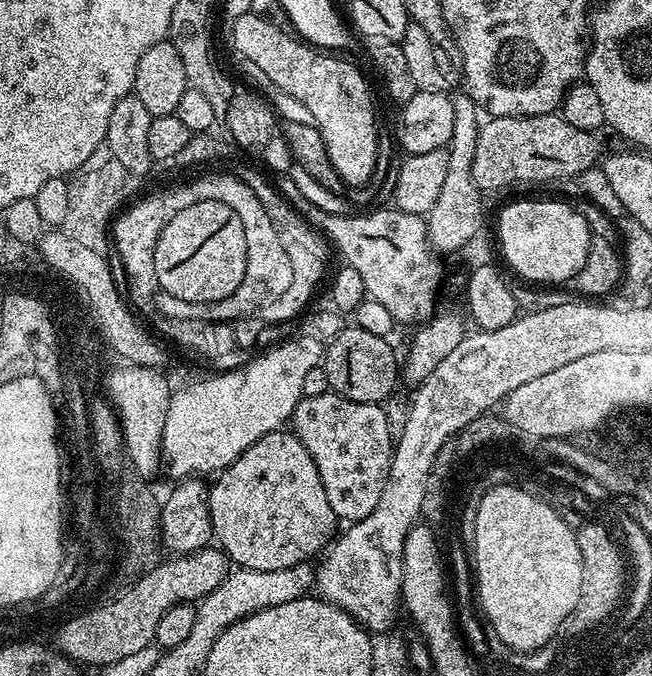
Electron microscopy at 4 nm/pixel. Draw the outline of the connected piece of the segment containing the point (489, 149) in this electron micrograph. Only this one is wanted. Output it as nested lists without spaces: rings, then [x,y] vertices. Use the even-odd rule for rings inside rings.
[[[557,113],[497,116],[488,120],[479,127],[472,166],[473,179],[484,192],[516,184],[568,182],[595,167],[603,153],[595,133],[578,130]]]

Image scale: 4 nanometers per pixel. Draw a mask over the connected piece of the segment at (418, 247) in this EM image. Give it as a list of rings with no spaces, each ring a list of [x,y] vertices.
[[[395,207],[380,208],[377,212],[368,212],[365,216],[357,216],[356,214],[347,215],[348,222],[348,236],[336,236],[336,239],[330,242],[331,247],[340,251],[340,256],[344,259],[343,263],[349,268],[358,270],[358,275],[362,277],[364,283],[364,291],[371,299],[382,302],[382,306],[386,306],[386,310],[390,310],[390,314],[395,318],[397,325],[410,324],[414,322],[415,325],[421,325],[432,319],[434,313],[437,311],[436,295],[440,292],[440,283],[444,280],[444,268],[440,265],[441,257],[438,255],[436,249],[432,247],[428,240],[427,223],[425,217],[415,216],[414,214],[406,214],[405,212],[397,210]]]

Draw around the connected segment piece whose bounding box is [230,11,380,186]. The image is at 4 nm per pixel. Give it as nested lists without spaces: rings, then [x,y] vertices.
[[[252,11],[231,21],[230,28],[237,54],[308,111],[307,119],[322,134],[326,154],[330,154],[330,162],[338,170],[341,181],[348,186],[367,185],[380,156],[380,140],[376,137],[378,108],[369,100],[360,76],[353,72],[353,61],[339,60],[336,57],[339,55],[313,47],[291,31],[277,30]]]

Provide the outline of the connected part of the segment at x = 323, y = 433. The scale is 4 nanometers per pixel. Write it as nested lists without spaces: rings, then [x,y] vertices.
[[[329,390],[326,394],[305,396],[298,402],[290,421],[291,431],[310,450],[322,478],[330,510],[338,518],[355,522],[366,518],[388,481],[394,447],[394,425],[379,404],[350,402],[350,398]]]

